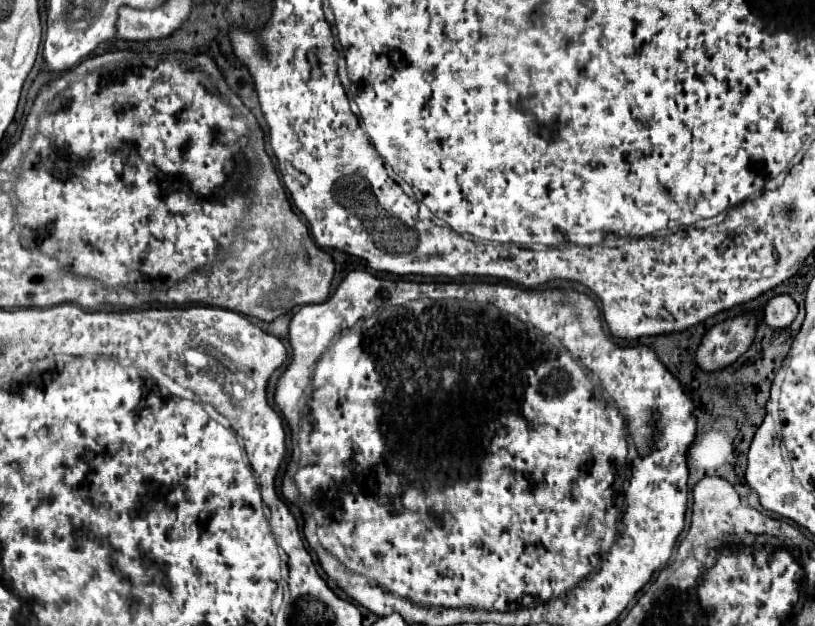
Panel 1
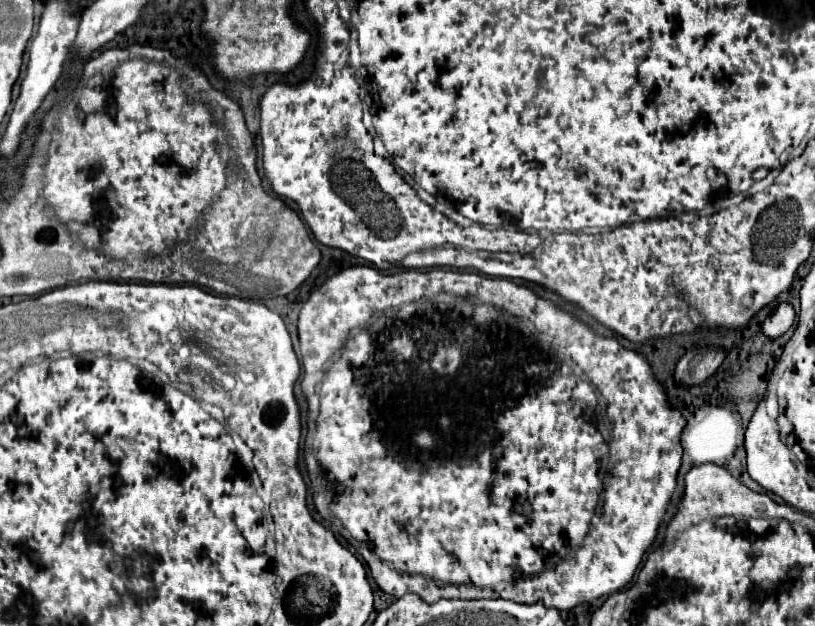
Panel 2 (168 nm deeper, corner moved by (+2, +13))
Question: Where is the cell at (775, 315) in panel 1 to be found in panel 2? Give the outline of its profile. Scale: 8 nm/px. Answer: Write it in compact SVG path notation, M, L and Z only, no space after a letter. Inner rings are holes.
M778 304L772 310L772 314L764 320L762 332L770 340L776 340L776 338L780 338L782 334L786 334L790 330L792 322L794 322L794 308L790 304Z

